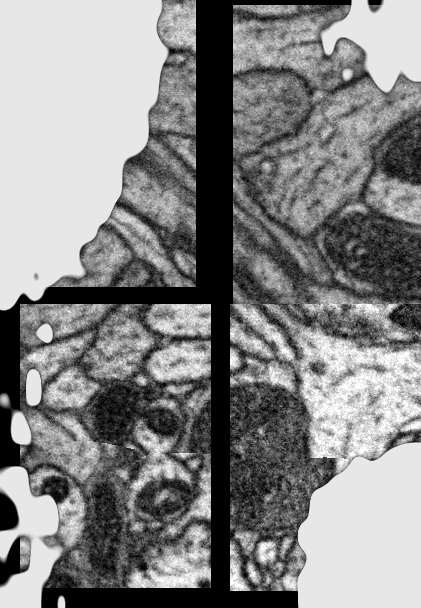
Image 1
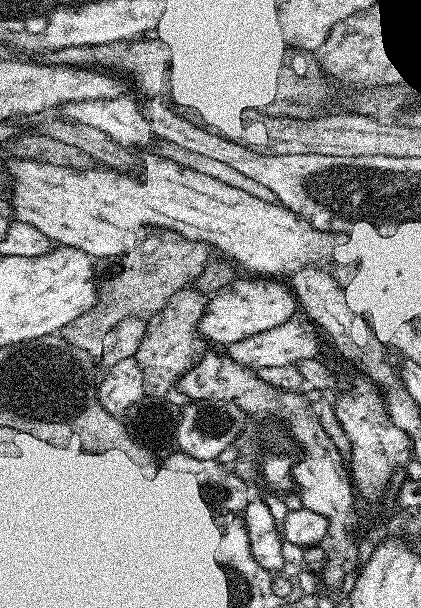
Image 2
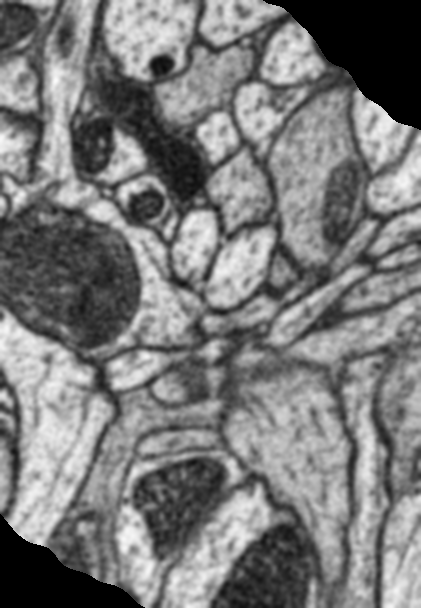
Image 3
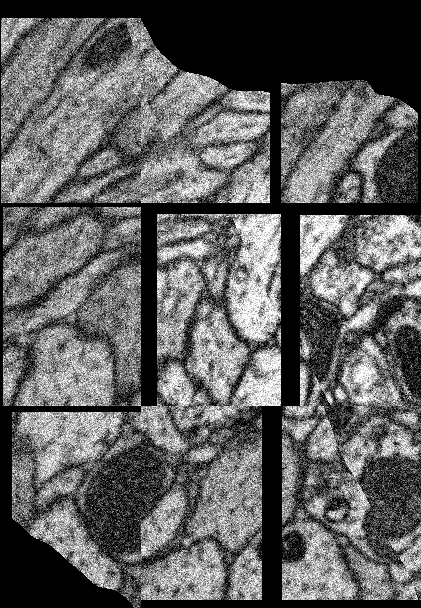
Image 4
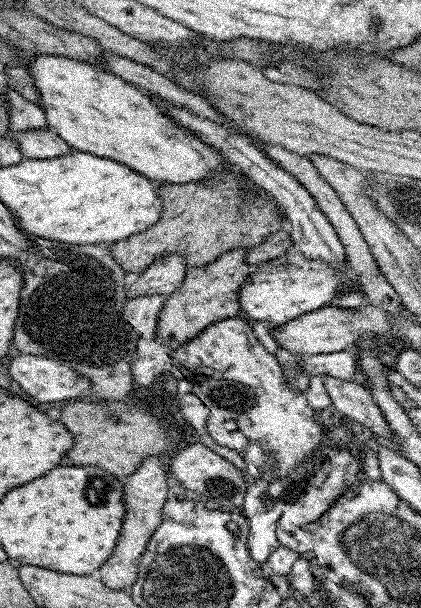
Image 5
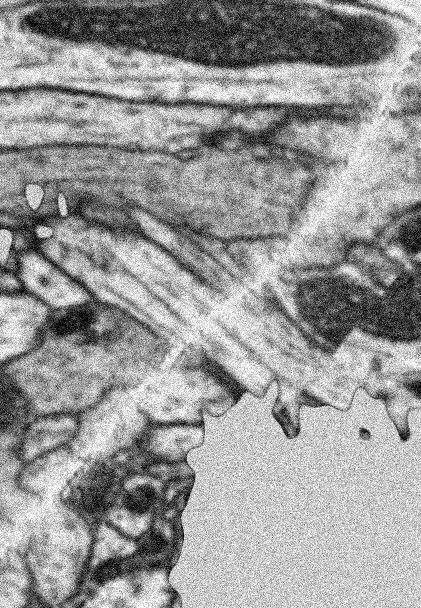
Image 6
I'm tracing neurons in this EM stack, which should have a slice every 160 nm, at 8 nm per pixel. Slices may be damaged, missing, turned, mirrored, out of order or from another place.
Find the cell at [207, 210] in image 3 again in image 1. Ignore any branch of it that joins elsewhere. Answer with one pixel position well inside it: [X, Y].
[175, 361]

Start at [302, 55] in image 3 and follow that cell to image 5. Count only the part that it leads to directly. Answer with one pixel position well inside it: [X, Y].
[42, 379]

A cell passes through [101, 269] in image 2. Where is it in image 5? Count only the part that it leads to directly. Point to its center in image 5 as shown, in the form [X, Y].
[200, 220]

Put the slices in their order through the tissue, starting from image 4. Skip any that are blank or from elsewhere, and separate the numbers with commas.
4, 5, 2, 6, 1, 3

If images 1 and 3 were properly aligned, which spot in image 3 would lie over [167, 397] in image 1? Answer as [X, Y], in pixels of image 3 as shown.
[161, 234]

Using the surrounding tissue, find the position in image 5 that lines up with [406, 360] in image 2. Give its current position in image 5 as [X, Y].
[407, 375]

